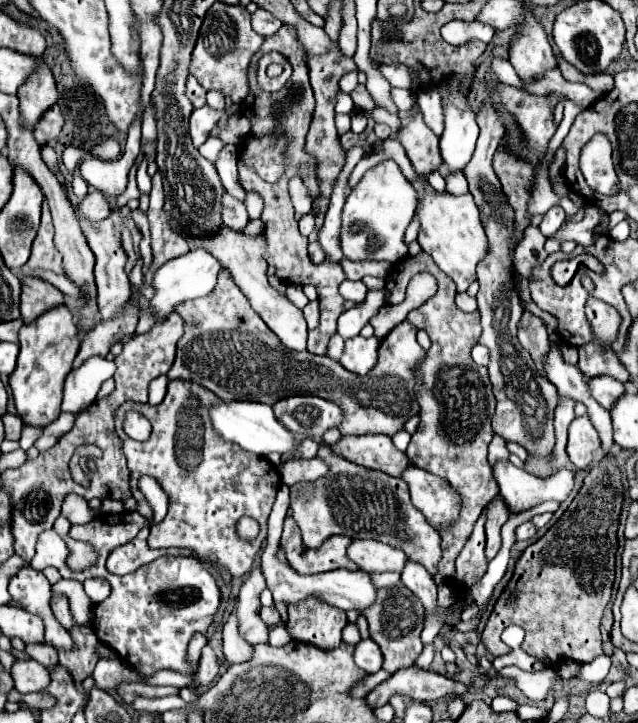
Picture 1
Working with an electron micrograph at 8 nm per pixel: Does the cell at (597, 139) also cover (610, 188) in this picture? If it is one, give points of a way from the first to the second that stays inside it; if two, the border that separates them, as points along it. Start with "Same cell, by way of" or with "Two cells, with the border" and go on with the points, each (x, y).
Same cell, by way of (610, 176)

